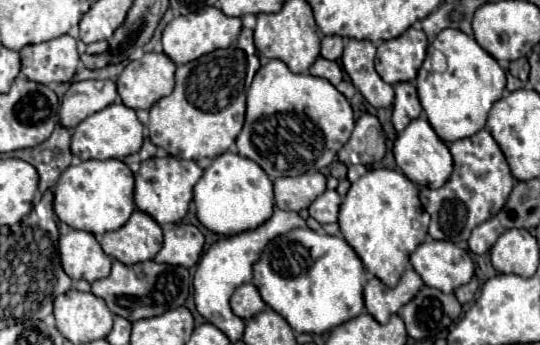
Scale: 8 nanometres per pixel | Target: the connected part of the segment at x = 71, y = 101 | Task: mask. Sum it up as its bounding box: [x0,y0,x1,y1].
[59,81,119,127]

